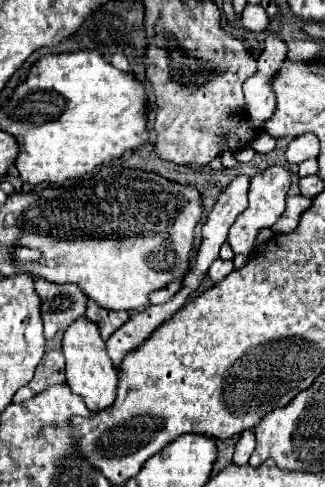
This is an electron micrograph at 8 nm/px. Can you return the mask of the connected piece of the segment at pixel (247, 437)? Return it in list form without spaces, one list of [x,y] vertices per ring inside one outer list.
[[[248,430],[248,432],[242,432],[238,444],[236,444],[236,450],[234,450],[234,458],[232,462],[234,464],[246,464],[250,454],[254,452],[254,446],[256,446],[256,440],[254,440],[254,432]]]

